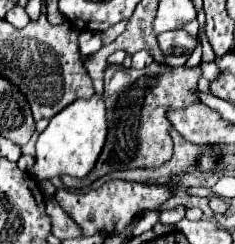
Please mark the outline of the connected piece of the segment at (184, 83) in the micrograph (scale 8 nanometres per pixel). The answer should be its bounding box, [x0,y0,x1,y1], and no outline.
[62,63,202,189]

